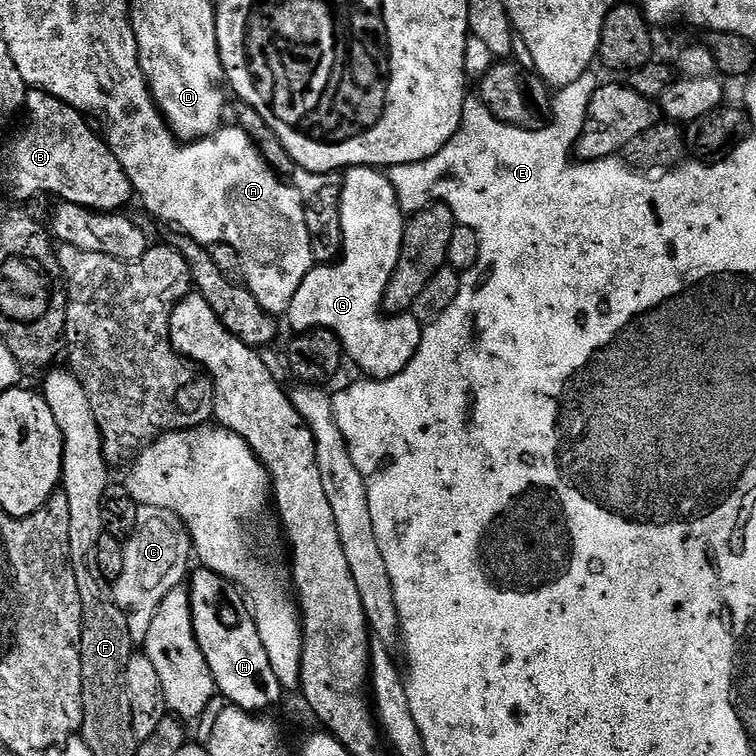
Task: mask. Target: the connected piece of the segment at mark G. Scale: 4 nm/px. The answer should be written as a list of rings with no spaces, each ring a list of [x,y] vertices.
[[[365,167],[349,168],[343,176],[344,188],[339,189],[343,249],[335,262],[313,266],[306,278],[302,278],[302,286],[298,286],[298,294],[294,294],[294,302],[290,302],[288,307],[286,321],[296,334],[313,330],[335,334],[344,347],[345,357],[353,360],[364,371],[361,373],[365,377],[374,380],[394,378],[394,374],[402,374],[402,370],[406,370],[414,358],[422,331],[422,325],[411,314],[390,316],[382,311],[384,291],[398,266],[406,216],[400,210],[394,186],[383,171]]]

